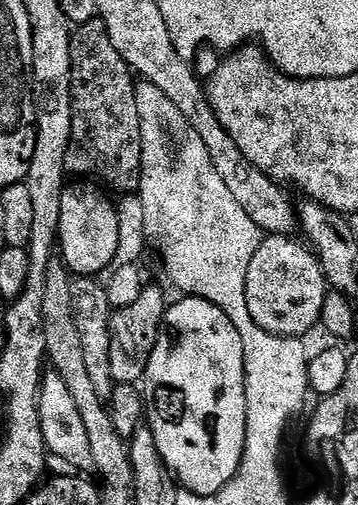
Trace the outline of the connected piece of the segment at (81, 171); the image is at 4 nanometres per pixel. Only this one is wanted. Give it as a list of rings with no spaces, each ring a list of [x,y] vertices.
[[[94,19],[85,24],[79,25],[72,33],[72,129],[70,130],[70,142],[66,150],[64,159],[65,173],[74,175],[76,178],[87,178],[92,182],[99,182],[105,189],[113,188],[116,192],[135,193],[140,186],[140,169],[142,167],[142,138],[140,137],[140,119],[138,118],[138,103],[135,101],[135,90],[137,81],[134,79],[134,73],[128,67],[122,54],[114,50],[114,42],[110,42],[110,34],[106,26],[99,20]]]

